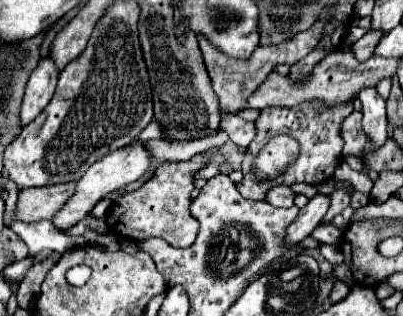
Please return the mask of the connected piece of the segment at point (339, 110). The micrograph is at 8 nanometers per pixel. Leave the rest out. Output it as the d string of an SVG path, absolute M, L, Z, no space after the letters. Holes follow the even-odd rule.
M353 99L343 103L343 105L333 105L333 107L323 105L323 101L309 101L309 103L303 103L301 107L269 107L269 109L261 109L259 117L255 121L257 135L251 141L249 149L247 149L249 155L245 155L245 159L243 159L245 177L237 185L239 193L245 199L263 199L269 185L279 185L279 183L283 183L283 185L293 185L293 183L315 185L315 183L331 179L337 163L341 163L341 151L343 151L343 139L339 135L339 129L341 129L343 119L347 115L351 115L351 111L353 111ZM277 135L295 137L295 141L299 141L299 147L301 147L299 157L295 159L295 165L291 165L291 169L287 169L287 173L281 173L279 177L275 177L275 181L259 183L259 181L255 181L255 175L251 173L249 159L255 157L259 153L259 149L263 145L267 145L267 141L271 141L271 137L277 137Z

